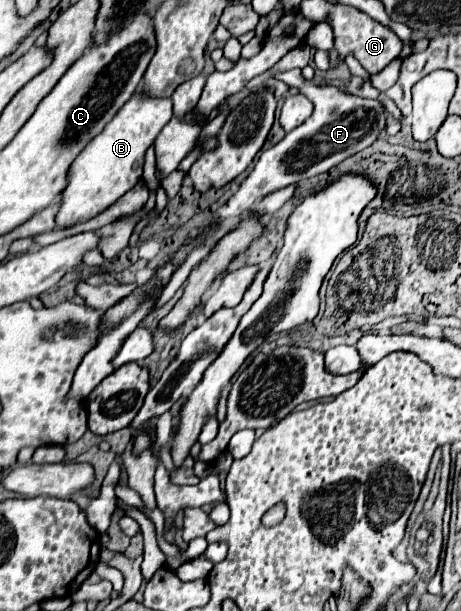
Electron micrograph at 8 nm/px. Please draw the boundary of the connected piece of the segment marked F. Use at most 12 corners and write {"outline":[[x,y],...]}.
{"outline":[[276,74],[314,104],[214,214],[328,172],[386,128],[380,100]]}

